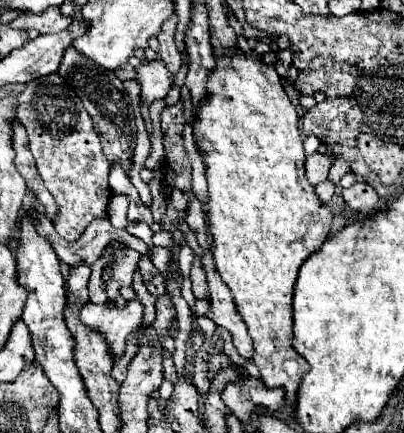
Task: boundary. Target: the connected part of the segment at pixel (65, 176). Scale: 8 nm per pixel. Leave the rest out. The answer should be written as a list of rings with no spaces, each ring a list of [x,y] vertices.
[[[58,74],[28,82],[18,100],[18,122],[22,122],[28,132],[30,152],[44,186],[60,208],[54,228],[64,240],[78,240],[94,218],[108,218],[110,162],[106,162],[106,156],[102,154],[102,144],[92,118],[76,92]]]

